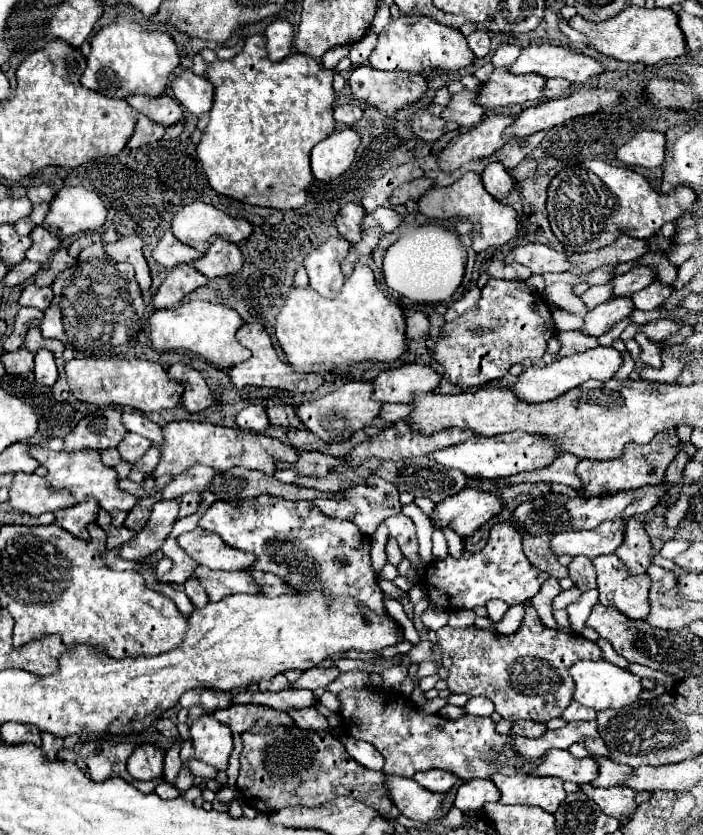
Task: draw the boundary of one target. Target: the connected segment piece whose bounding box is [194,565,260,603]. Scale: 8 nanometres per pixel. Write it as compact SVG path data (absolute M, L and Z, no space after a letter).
M200 565L194 571L194 575L200 579L212 603L234 593L250 593L250 595L260 593L260 587L254 583L252 575L244 571L214 571Z

